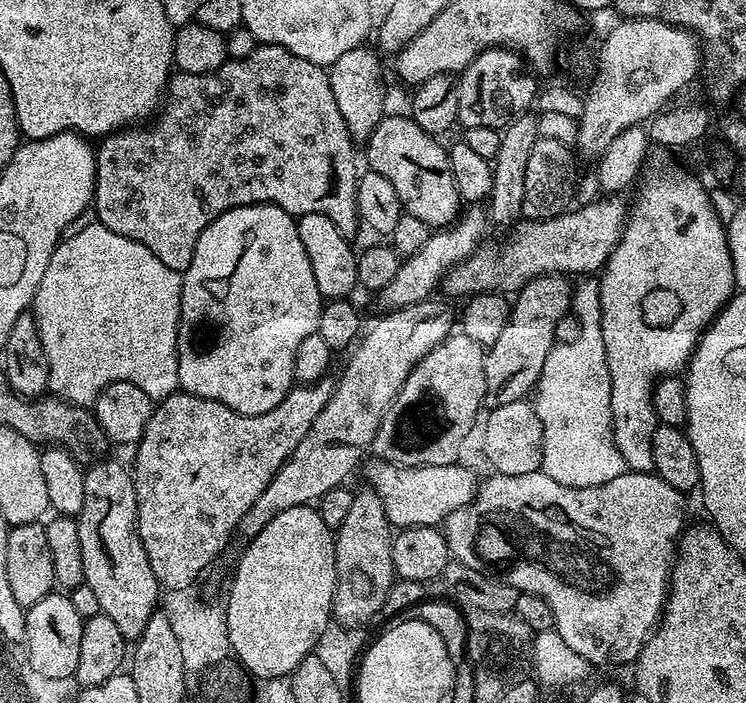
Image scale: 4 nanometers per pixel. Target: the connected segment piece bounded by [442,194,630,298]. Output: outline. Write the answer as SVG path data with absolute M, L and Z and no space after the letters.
M604 194L600 198L585 208L577 207L549 220L521 219L507 233L509 236L505 244L481 243L471 256L451 268L444 275L443 291L459 298L477 296L479 292L512 294L535 276L567 274L580 278L585 274L599 273L616 249L630 211L629 205L624 205L623 195Z

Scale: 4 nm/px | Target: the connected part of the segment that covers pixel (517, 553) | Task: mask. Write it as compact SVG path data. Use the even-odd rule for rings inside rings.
M543 470L521 476L490 475L488 481L479 485L476 497L466 506L454 510L442 525L442 531L451 559L457 564L470 566L470 570L486 572L498 580L504 580L520 592L533 592L550 602L550 610L554 610L556 626L554 631L564 639L589 665L596 664L628 664L631 665L640 656L644 643L656 631L660 618L664 614L668 589L670 587L670 569L674 563L676 546L686 531L684 519L688 516L688 508L684 505L685 493L670 486L662 477L652 472L625 471L618 478L606 482L602 486L589 488L571 488L554 482Z

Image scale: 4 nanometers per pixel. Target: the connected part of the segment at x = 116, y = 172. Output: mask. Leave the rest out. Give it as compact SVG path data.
M260 44L254 50L254 54L250 54L250 58L229 59L218 70L214 70L210 74L186 74L177 71L169 79L162 107L151 124L152 128L129 126L110 136L105 136L99 141L96 148L94 212L96 208L95 219L99 223L114 230L114 234L122 234L134 242L142 242L142 246L146 246L155 256L162 258L162 262L166 262L166 266L170 266L170 270L181 274L187 270L190 266L190 258L194 254L194 246L198 242L202 230L206 230L206 226L210 226L210 222L214 222L214 218L235 208L251 204L277 204L279 208L297 218L306 214L326 214L326 218L330 218L330 222L334 222L334 226L338 226L338 230L342 230L342 234L349 242L355 241L356 231L361 231L362 223L359 216L356 215L356 181L358 179L354 150L356 148L350 130L347 129L346 122L343 121L341 111L338 110L338 105L334 102L328 73L321 65L306 62L306 58L298 58L298 54L290 54L290 50L277 44Z

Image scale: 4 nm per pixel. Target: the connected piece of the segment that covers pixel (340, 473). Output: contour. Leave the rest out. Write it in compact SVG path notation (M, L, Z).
M429 298L417 304L399 308L396 312L381 315L380 321L369 332L367 329L359 337L358 343L352 350L354 351L352 357L349 358L348 365L340 376L340 381L338 379L335 381L330 402L326 402L326 410L318 414L318 418L314 420L314 426L310 426L306 438L298 442L294 454L290 454L290 458L280 467L278 474L274 474L270 486L266 486L266 490L258 494L258 502L254 502L254 506L250 506L246 514L242 514L239 535L244 535L244 538L257 536L262 526L266 526L266 522L270 522L270 518L274 518L282 510L290 510L299 504L315 505L322 498L322 494L326 494L326 490L339 488L347 481L344 479L355 470L360 455L371 449L374 438L378 434L378 426L386 410L390 410L398 390L402 390L404 379L412 373L418 361L430 350L434 350L434 346L438 346L445 338L453 335L454 312L452 316L451 306L436 299Z

